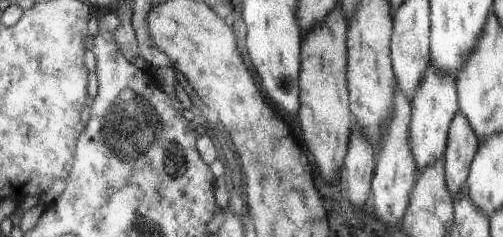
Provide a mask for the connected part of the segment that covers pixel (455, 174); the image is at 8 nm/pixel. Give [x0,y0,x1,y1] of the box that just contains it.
[445,112,479,196]

